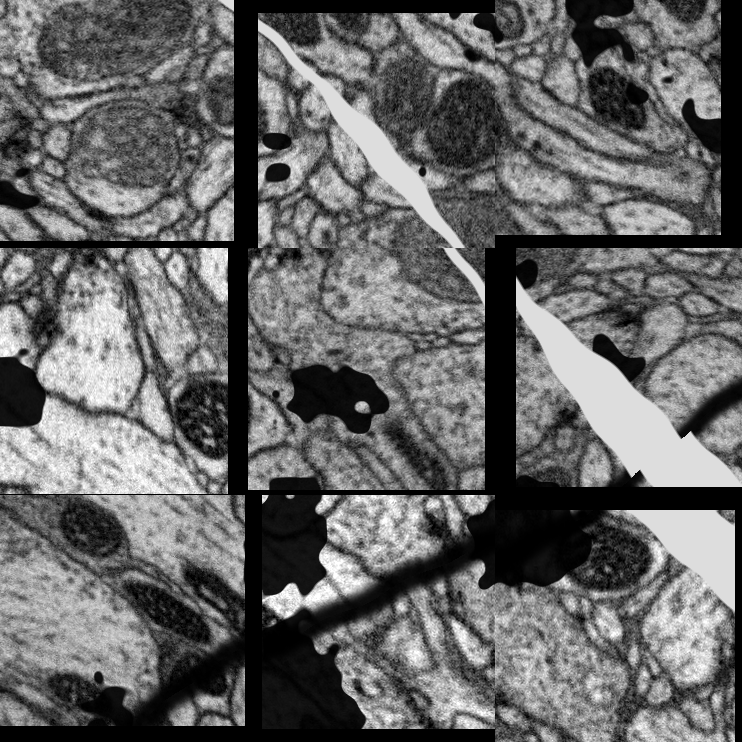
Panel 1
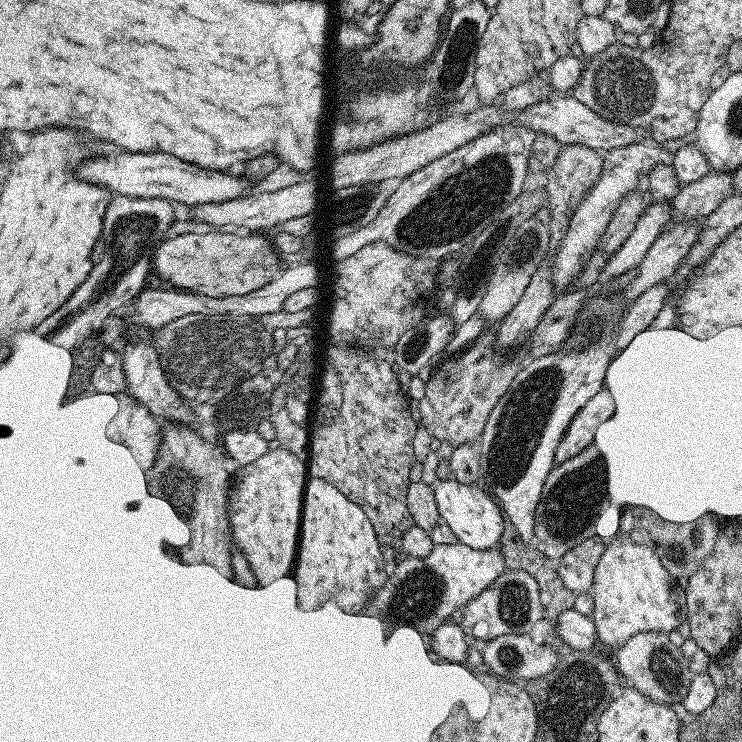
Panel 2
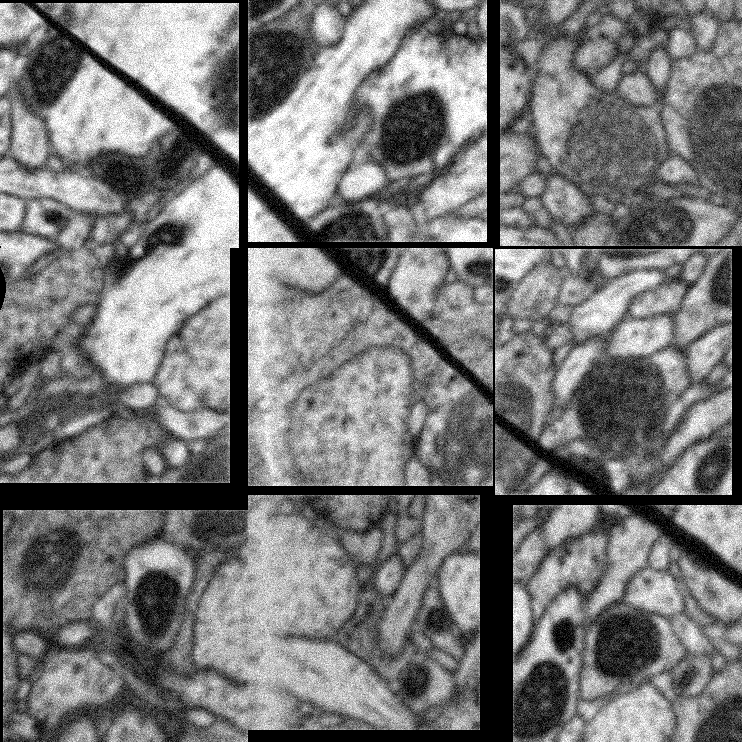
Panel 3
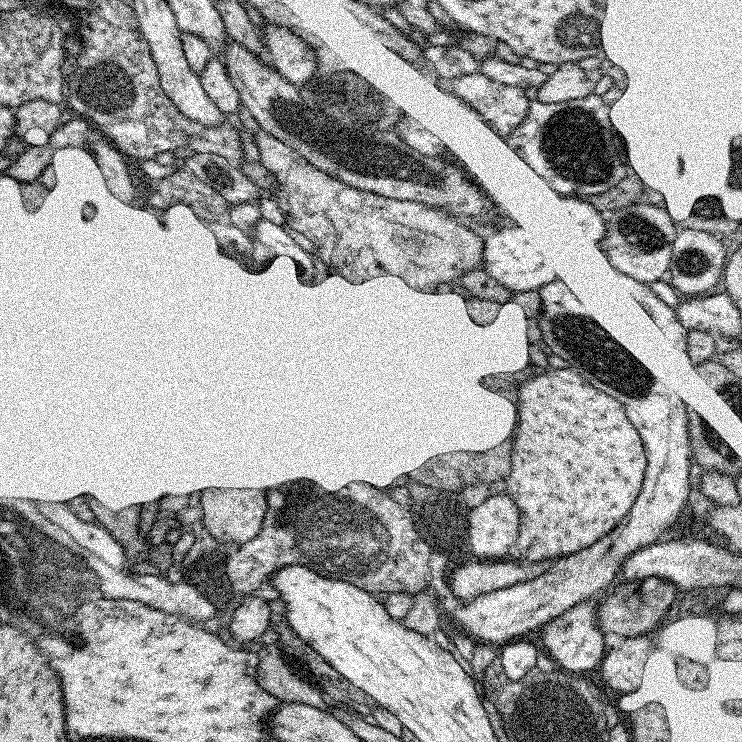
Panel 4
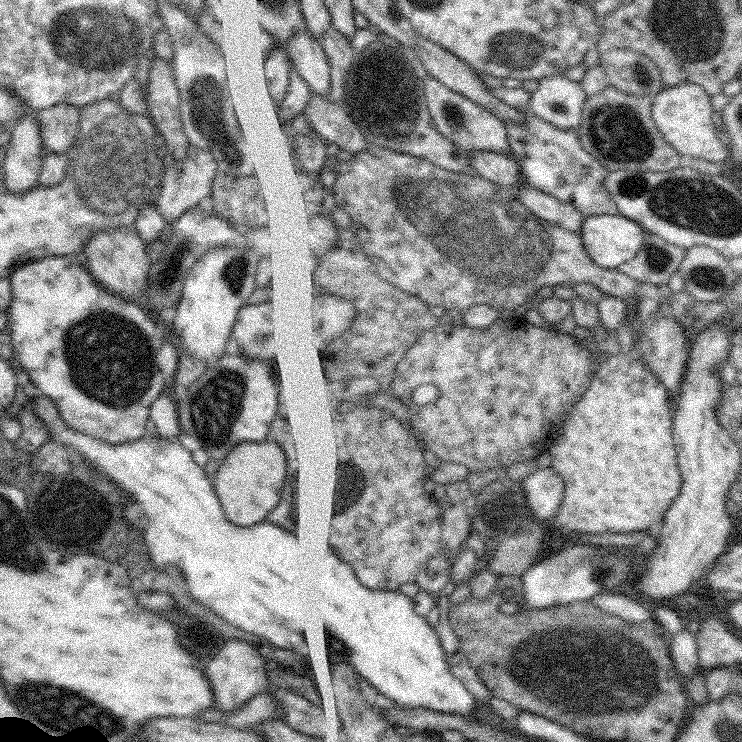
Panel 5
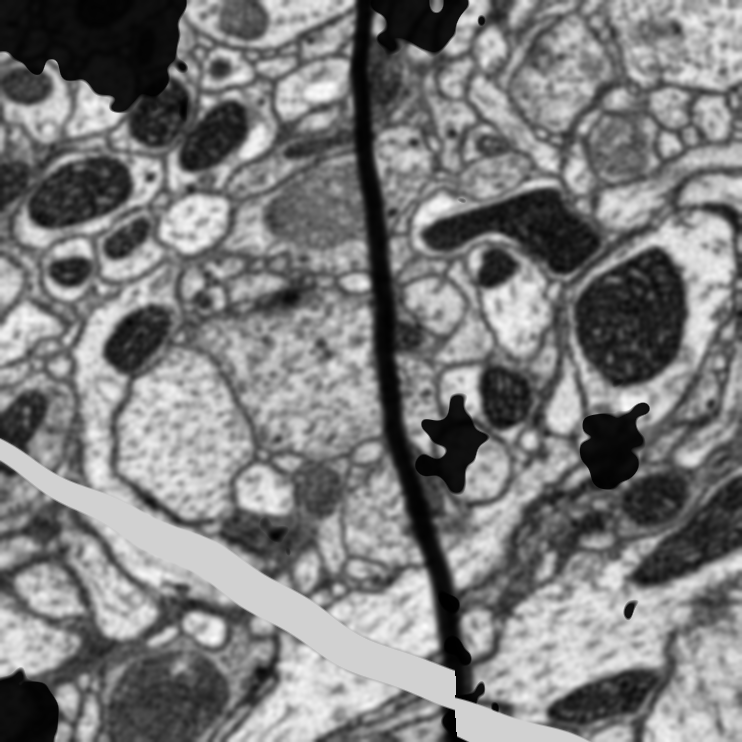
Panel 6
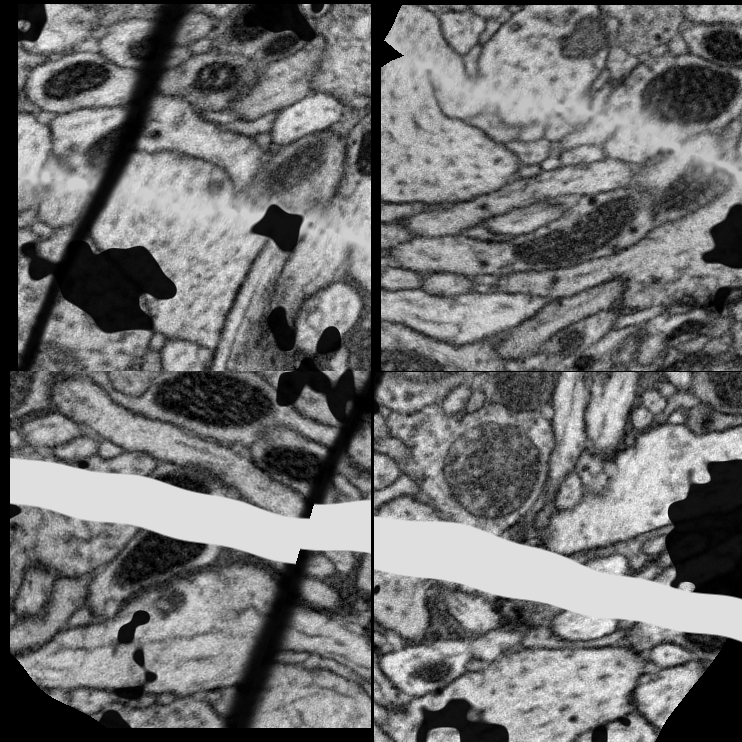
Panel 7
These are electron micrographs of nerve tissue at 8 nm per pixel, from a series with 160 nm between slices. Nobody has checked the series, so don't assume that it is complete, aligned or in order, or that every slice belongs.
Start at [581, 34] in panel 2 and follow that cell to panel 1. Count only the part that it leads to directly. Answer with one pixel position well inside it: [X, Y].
[56, 142]

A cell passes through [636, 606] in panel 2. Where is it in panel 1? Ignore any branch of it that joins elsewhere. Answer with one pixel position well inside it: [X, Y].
[687, 89]

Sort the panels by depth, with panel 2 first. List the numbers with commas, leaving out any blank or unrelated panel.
2, 7, 4, 6, 5, 3, 1

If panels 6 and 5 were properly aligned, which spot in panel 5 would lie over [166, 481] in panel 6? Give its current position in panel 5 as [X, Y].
[615, 498]

